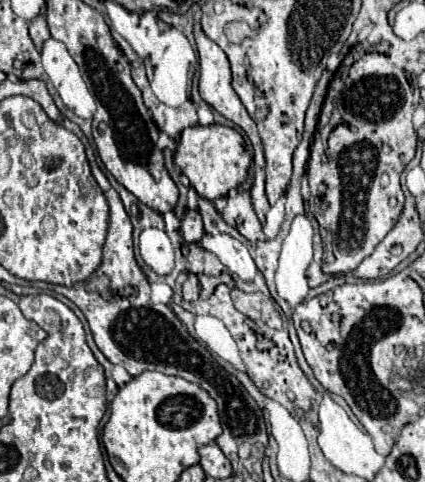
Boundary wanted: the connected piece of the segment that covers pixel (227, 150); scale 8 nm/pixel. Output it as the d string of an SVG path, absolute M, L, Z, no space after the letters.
M191 126L183 130L173 160L189 178L191 186L197 190L199 196L215 200L219 196L225 196L229 190L237 188L245 180L247 168L251 164L251 154L245 150L243 144L243 136L229 126Z

